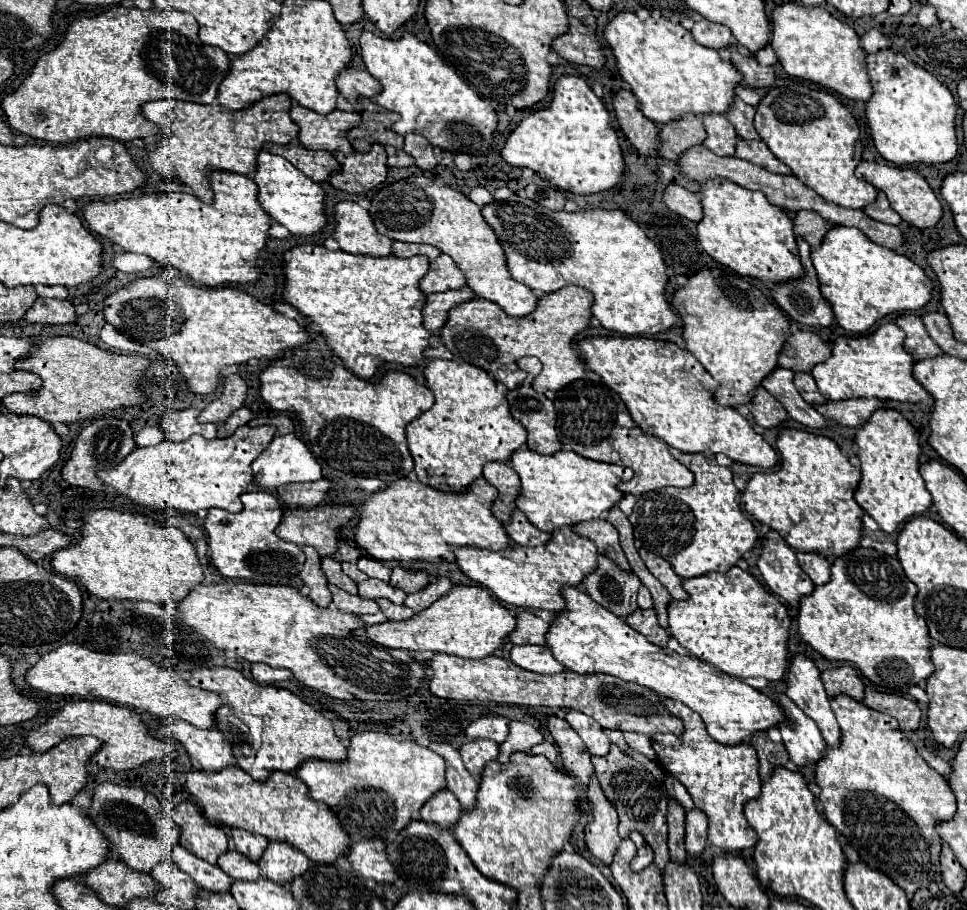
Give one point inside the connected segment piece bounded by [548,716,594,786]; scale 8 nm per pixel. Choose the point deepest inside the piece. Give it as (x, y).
(575, 756)

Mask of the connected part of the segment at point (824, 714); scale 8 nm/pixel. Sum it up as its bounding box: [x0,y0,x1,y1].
[786,656,840,748]

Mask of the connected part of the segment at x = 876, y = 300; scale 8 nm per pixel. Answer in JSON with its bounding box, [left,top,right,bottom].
[812,228,934,334]

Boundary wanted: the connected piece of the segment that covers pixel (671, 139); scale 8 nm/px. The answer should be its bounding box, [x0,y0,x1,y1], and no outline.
[660,116,706,162]

